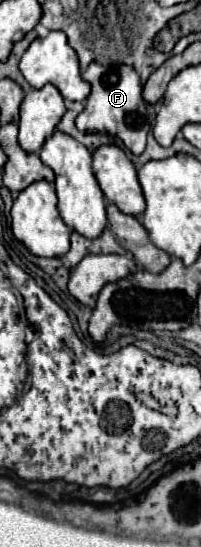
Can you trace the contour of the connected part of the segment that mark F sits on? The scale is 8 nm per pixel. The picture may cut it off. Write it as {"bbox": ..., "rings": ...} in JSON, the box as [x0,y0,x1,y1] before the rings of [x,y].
{"bbox":[77,64,151,154],"rings":[[[89,64],[89,68],[83,72],[83,78],[91,84],[91,94],[85,102],[85,110],[77,116],[77,128],[85,134],[105,134],[119,138],[129,152],[141,154],[145,150],[151,126],[145,116],[139,74],[131,66],[103,68],[99,64]]]}

